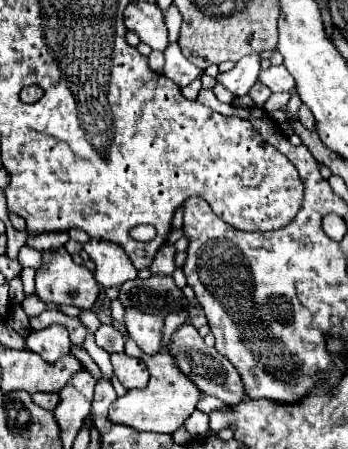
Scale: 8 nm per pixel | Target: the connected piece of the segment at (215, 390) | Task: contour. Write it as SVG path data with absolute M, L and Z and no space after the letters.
M181 325L177 329L177 335L173 337L173 351L177 351L177 355L173 355L177 367L197 385L197 389L201 393L215 395L217 399L221 399L227 405L237 405L239 401L247 399L245 387L241 383L237 369L221 353L207 349L207 345L203 343L203 337L197 333L197 329L193 325Z

